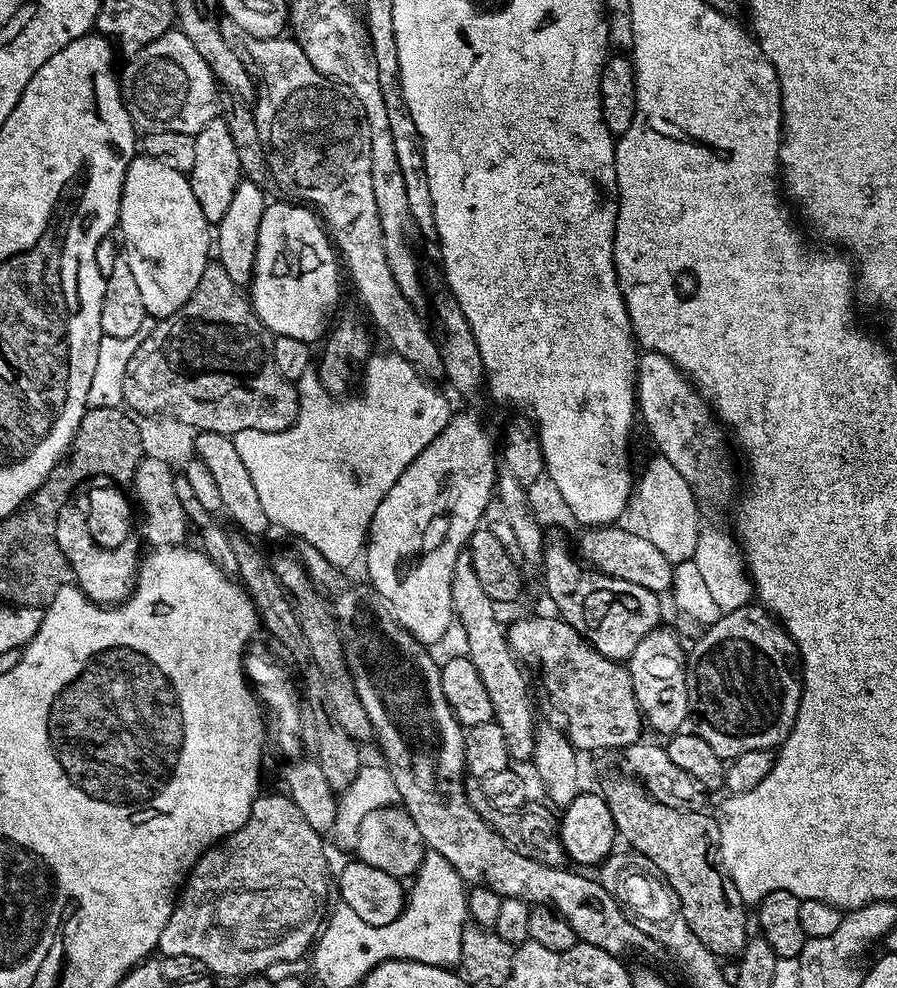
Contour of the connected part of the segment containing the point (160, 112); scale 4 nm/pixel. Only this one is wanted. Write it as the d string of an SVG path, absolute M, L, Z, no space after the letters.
M173 30L162 34L162 38L158 38L154 42L150 42L150 46L146 46L142 50L138 50L136 56L131 57L127 61L128 65L123 65L122 71L119 73L120 93L124 95L124 105L130 114L133 126L136 127L137 133L147 134L149 132L161 132L162 130L178 130L178 134L190 134L195 136L202 130L202 126L206 126L206 122L217 119L218 116L218 85L215 76L212 75L210 66L206 66L206 58L202 58L202 54L198 54L198 50L194 50L190 38L186 38L186 34L182 34L179 30Z

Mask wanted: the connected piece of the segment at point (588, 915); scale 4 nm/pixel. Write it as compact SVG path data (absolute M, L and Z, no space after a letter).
M363 587L348 588L338 593L336 600L334 596L331 601L332 610L342 638L346 666L354 678L366 718L370 718L372 723L374 740L380 743L384 751L383 763L394 778L394 786L400 795L399 803L410 814L410 818L414 818L414 826L418 826L418 834L422 834L425 845L431 851L442 854L442 858L454 866L465 885L493 888L502 898L513 896L528 901L532 906L551 908L572 927L577 941L598 946L610 955L619 957L625 955L627 948L637 948L640 952L657 951L656 941L642 934L642 930L638 930L630 918L628 921L629 913L608 893L603 883L600 885L588 876L579 876L571 872L576 871L571 867L546 866L542 862L534 862L534 858L526 858L526 854L518 854L518 850L506 846L504 839L492 829L485 817L476 813L473 801L468 801L468 792L464 789L465 729L460 727L446 694L442 694L440 664L432 661L428 653L431 651L393 618L379 594L373 592L371 587Z

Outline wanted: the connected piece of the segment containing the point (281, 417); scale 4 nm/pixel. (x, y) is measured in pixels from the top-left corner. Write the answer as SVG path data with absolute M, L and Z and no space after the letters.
M210 262L202 270L202 279L186 306L165 320L156 320L153 328L151 325L147 329L142 346L134 350L130 366L126 366L124 404L133 413L140 412L141 417L171 418L196 427L199 433L217 432L231 438L242 430L285 432L296 421L296 385L278 374L272 353L274 337L252 309L251 299L240 292L243 292L241 285L230 282L218 262Z

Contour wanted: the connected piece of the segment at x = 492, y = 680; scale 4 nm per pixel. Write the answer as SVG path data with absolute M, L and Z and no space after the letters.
M466 550L460 552L458 554L458 562L454 562L454 574L452 575L452 610L455 619L458 621L458 628L460 624L461 630L464 631L464 644L468 647L466 649L467 658L474 666L478 678L486 690L488 701L492 703L492 715L496 724L502 728L503 737L506 738L509 757L513 761L531 761L538 726L534 724L532 718L532 698L528 694L528 680L524 677L523 670L516 665L519 663L517 657L512 655L512 650L508 646L505 625L503 623L500 625L500 620L496 617L496 611L498 611L497 605L482 590L482 586L479 585L478 574L474 574L474 566L470 562L470 554Z

